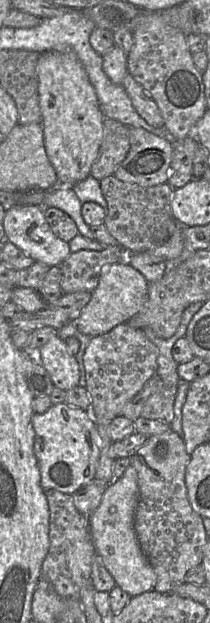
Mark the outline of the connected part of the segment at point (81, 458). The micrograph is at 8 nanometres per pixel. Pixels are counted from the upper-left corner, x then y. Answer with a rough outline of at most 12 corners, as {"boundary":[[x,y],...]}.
{"boundary":[[89,410],[34,413],[44,490],[73,494],[95,478],[100,433]]}

